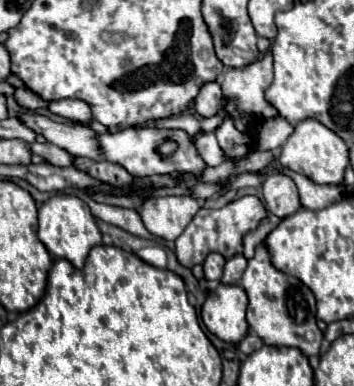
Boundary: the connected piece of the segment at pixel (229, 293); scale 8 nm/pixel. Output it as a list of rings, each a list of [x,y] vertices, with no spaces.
[[[225,285],[209,293],[201,307],[201,321],[205,327],[227,343],[239,343],[247,335],[247,293],[239,285]]]

